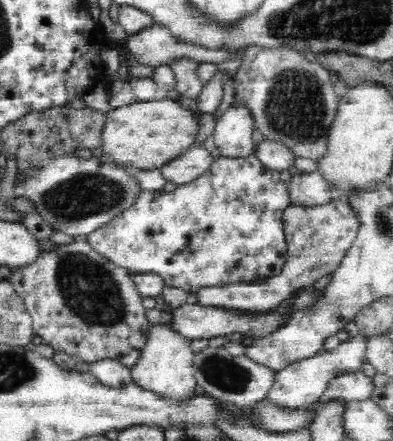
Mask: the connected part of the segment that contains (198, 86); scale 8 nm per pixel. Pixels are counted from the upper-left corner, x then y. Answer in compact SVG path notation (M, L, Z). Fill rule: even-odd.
M179 58L169 62L169 68L175 76L175 91L179 94L178 102L181 106L189 110L194 117L194 120L199 123L201 114L197 108L197 100L203 92L203 84L197 78L197 68L199 61L196 59Z

